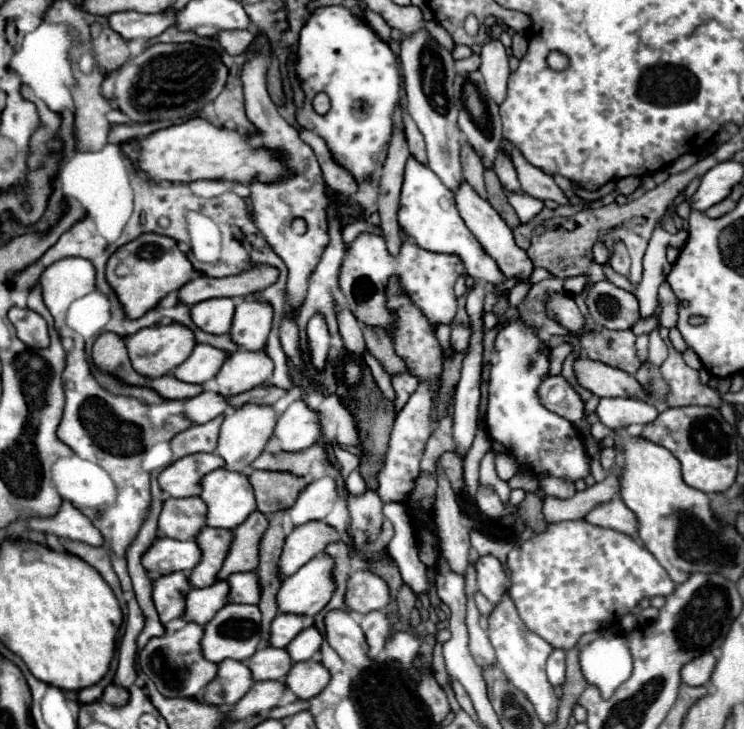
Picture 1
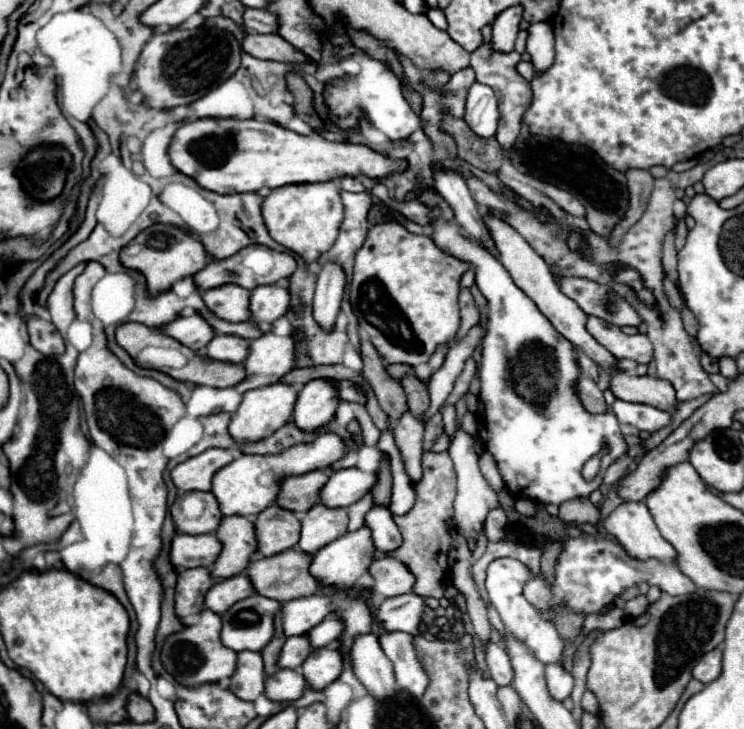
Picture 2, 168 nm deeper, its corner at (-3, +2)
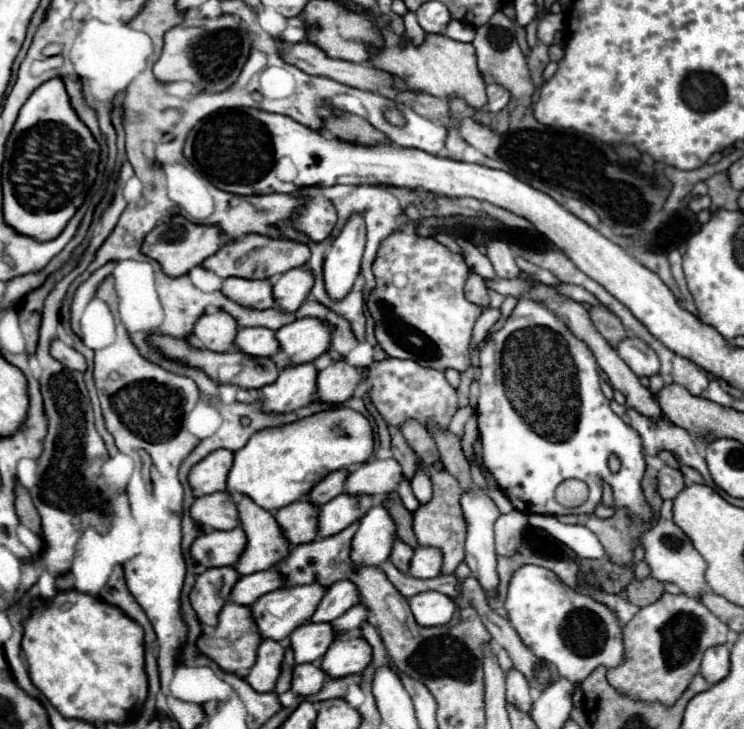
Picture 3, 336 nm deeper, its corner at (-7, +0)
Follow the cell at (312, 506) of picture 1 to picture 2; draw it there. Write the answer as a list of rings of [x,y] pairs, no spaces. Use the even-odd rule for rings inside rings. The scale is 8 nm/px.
[[[339,469],[335,471],[329,481],[319,489],[319,503],[325,507],[347,507],[355,501],[359,501],[367,491],[371,491],[371,487],[375,485],[375,473],[363,473],[359,469]]]

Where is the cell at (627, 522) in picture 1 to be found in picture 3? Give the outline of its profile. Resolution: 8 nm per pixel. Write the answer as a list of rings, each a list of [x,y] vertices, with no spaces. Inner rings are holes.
[[[672,500],[663,501],[659,514],[653,521],[653,527],[647,533],[643,533],[641,545],[645,547],[645,561],[651,567],[651,577],[663,583],[675,583],[685,595],[701,599],[701,595],[707,591],[705,583],[707,563],[701,557],[701,553],[693,547],[691,539],[675,525]]]

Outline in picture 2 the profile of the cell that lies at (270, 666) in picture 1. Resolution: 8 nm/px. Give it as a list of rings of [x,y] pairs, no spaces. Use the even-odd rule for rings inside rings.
[[[299,635],[297,639],[287,639],[279,653],[277,667],[299,669],[309,653],[311,653],[311,647],[309,647],[309,639],[305,639],[305,635]]]

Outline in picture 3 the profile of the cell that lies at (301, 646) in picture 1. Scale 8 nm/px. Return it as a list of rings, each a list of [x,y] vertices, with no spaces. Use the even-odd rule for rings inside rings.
[[[363,603],[353,605],[349,611],[345,611],[341,617],[337,617],[337,621],[333,621],[333,631],[335,635],[339,633],[347,633],[359,625],[363,625],[369,617],[369,609]]]

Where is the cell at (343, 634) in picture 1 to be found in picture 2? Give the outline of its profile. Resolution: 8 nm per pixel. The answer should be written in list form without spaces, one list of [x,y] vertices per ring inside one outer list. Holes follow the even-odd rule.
[[[375,633],[357,635],[349,651],[351,667],[357,679],[367,687],[375,699],[387,699],[395,695],[393,667],[379,647]]]

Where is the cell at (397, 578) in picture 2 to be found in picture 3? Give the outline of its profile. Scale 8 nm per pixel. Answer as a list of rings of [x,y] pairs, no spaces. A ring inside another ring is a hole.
[[[419,547],[411,559],[411,577],[417,579],[431,579],[441,575],[443,553],[437,547]]]

